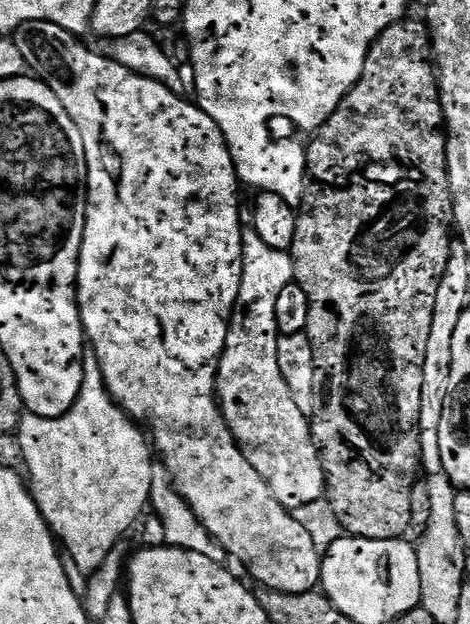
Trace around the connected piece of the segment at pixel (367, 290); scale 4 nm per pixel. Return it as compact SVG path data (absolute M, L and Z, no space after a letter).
M412 16L392 23L377 36L365 56L361 76L341 104L325 120L325 124L314 131L311 143L305 146L305 177L303 180L303 201L297 207L296 231L289 253L295 261L294 281L309 296L309 320L306 335L313 348L315 369L315 402L311 405L309 421L311 439L323 465L325 502L331 505L335 518L353 538L389 540L403 538L411 526L411 485L415 474L420 473L419 460L419 408L421 404L421 376L425 344L429 344L429 328L433 324L435 297L445 264L451 259L453 226L451 213L451 189L447 175L447 137L443 124L443 105L439 99L439 80L433 65L431 53L431 31L426 21L419 22Z

